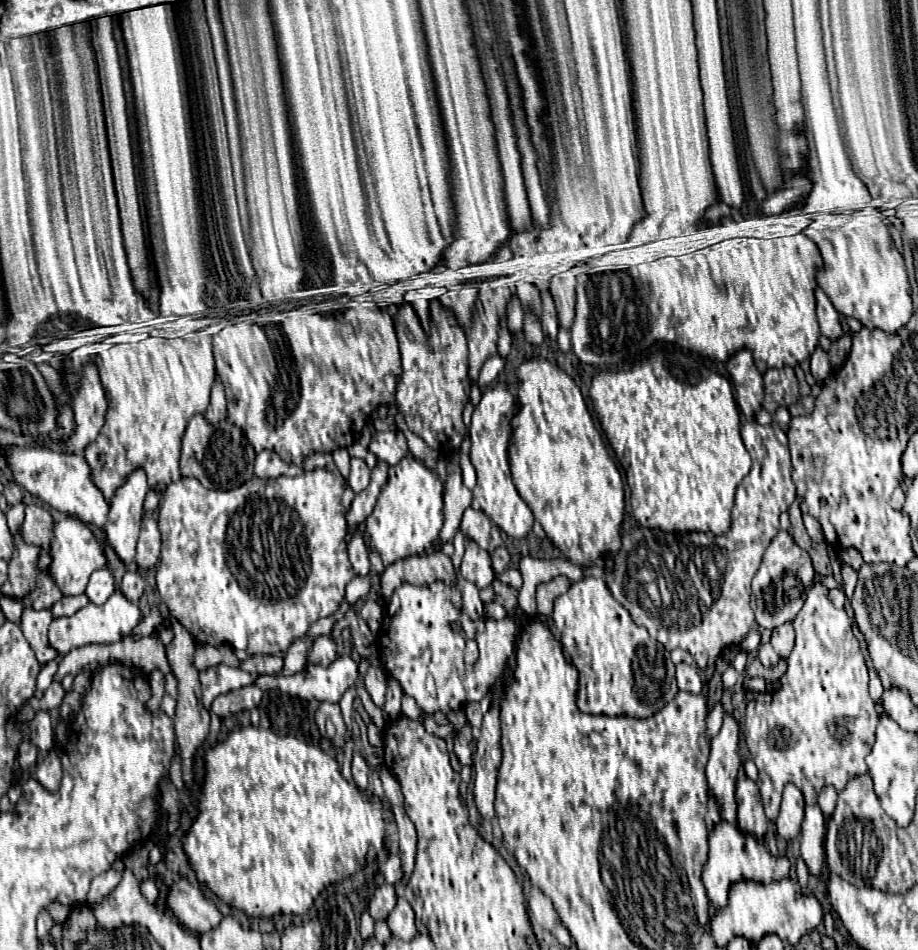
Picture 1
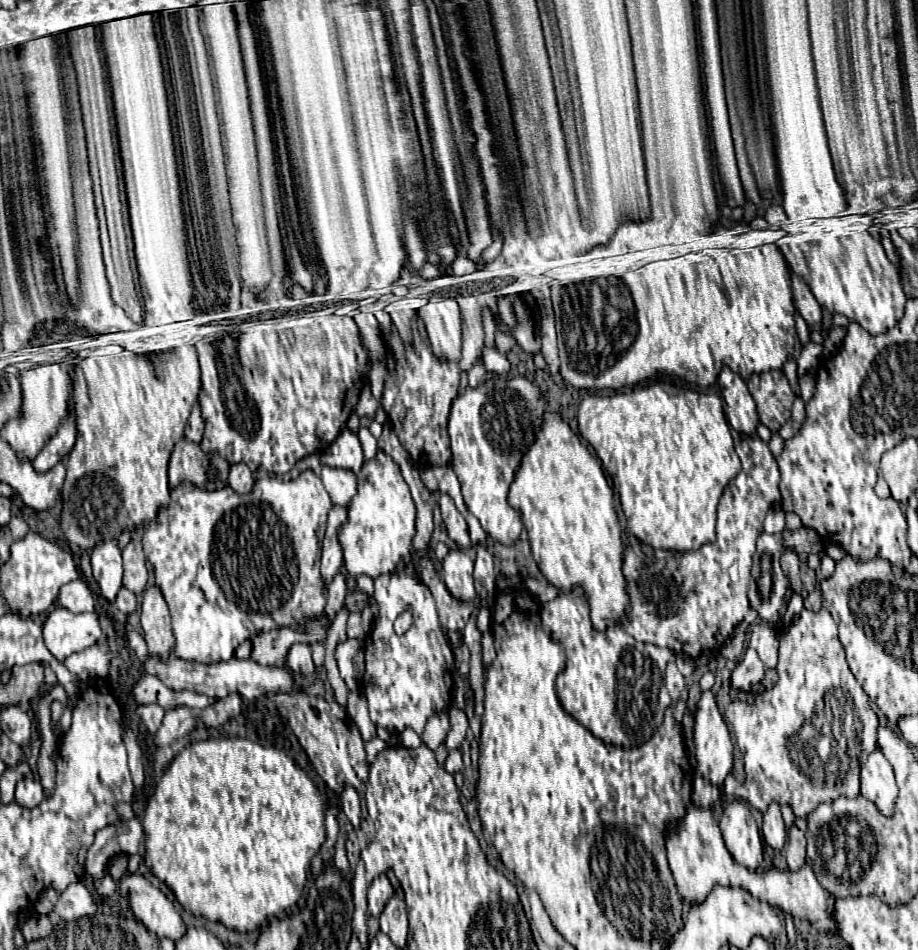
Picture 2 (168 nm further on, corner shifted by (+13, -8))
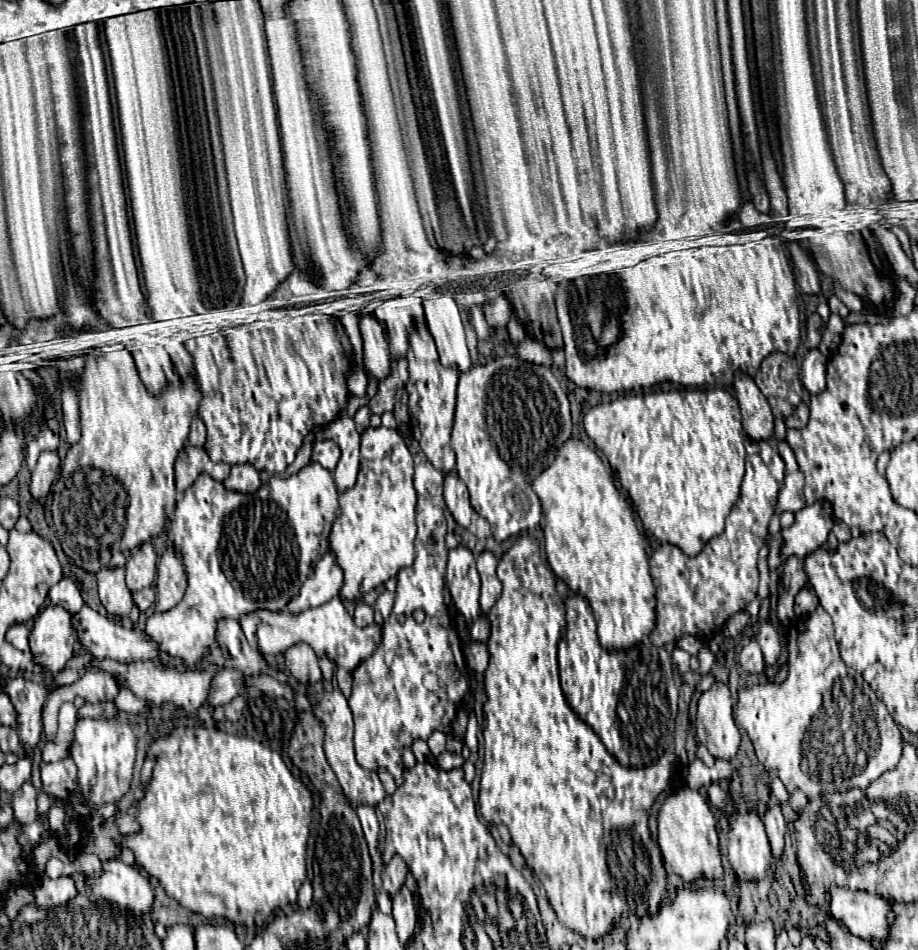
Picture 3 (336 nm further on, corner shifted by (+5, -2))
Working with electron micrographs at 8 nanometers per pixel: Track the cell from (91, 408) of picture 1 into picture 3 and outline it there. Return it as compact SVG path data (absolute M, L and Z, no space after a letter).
M44 450L38 456L38 464L36 470L32 472L32 484L30 484L30 492L32 496L38 500L40 496L46 496L56 474L60 472L60 456L58 452L50 452Z

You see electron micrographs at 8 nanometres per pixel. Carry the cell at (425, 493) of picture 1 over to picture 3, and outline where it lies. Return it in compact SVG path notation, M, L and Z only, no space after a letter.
M368 428L362 434L360 442L360 472L358 482L354 488L340 494L340 516L334 520L330 532L330 550L336 554L336 562L344 570L344 584L340 596L346 600L356 600L364 592L384 584L388 578L396 576L400 568L406 568L414 562L416 550L416 500L418 494L414 492L414 462L412 454L408 452L402 436L394 428Z

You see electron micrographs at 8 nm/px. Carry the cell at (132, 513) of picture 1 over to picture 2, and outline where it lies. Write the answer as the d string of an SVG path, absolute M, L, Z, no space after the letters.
M116 538L106 540L92 550L92 574L100 594L108 602L114 602L118 590L122 588L122 556Z

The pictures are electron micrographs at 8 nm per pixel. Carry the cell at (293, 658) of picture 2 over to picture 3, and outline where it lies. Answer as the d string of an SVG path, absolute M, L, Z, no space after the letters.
M296 644L286 650L286 668L302 684L314 684L322 679L319 658L308 644Z

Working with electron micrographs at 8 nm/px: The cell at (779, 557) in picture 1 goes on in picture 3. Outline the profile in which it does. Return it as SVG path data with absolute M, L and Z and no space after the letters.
M816 502L796 512L794 524L782 528L770 538L770 552L768 552L770 572L776 572L780 566L784 566L788 556L804 558L816 548L824 546L832 526L834 526L834 514L828 502L826 504Z

